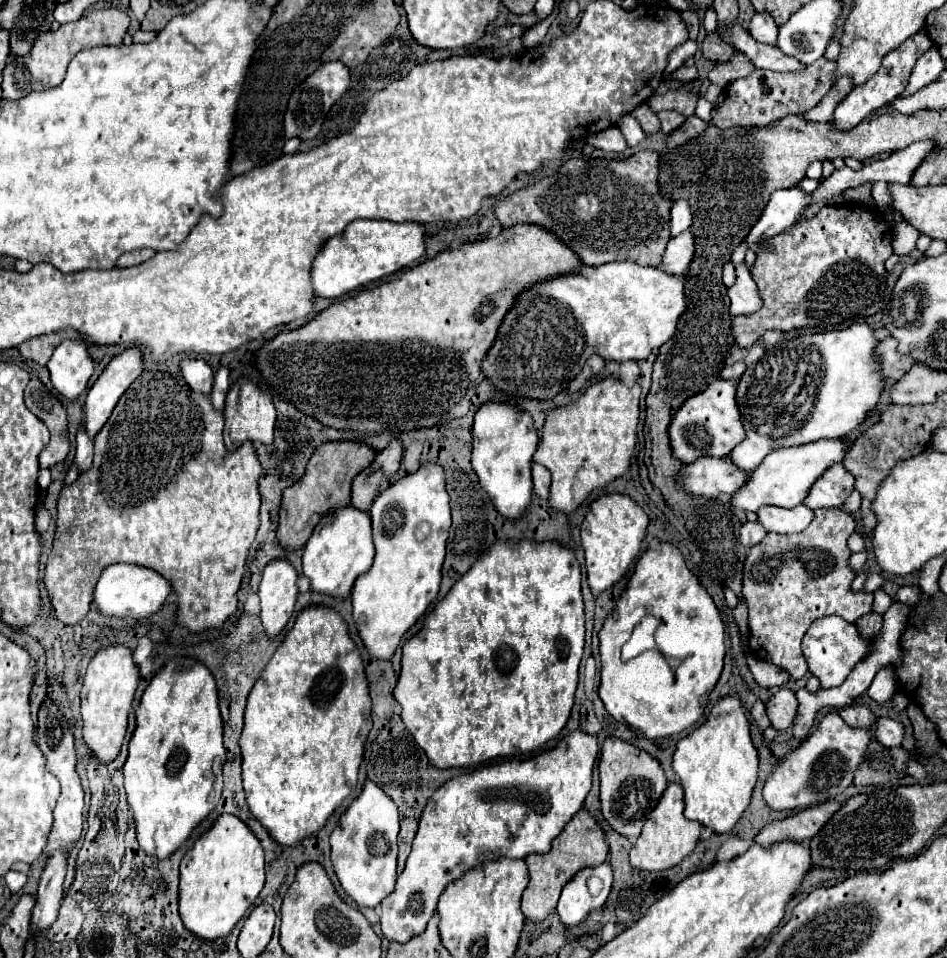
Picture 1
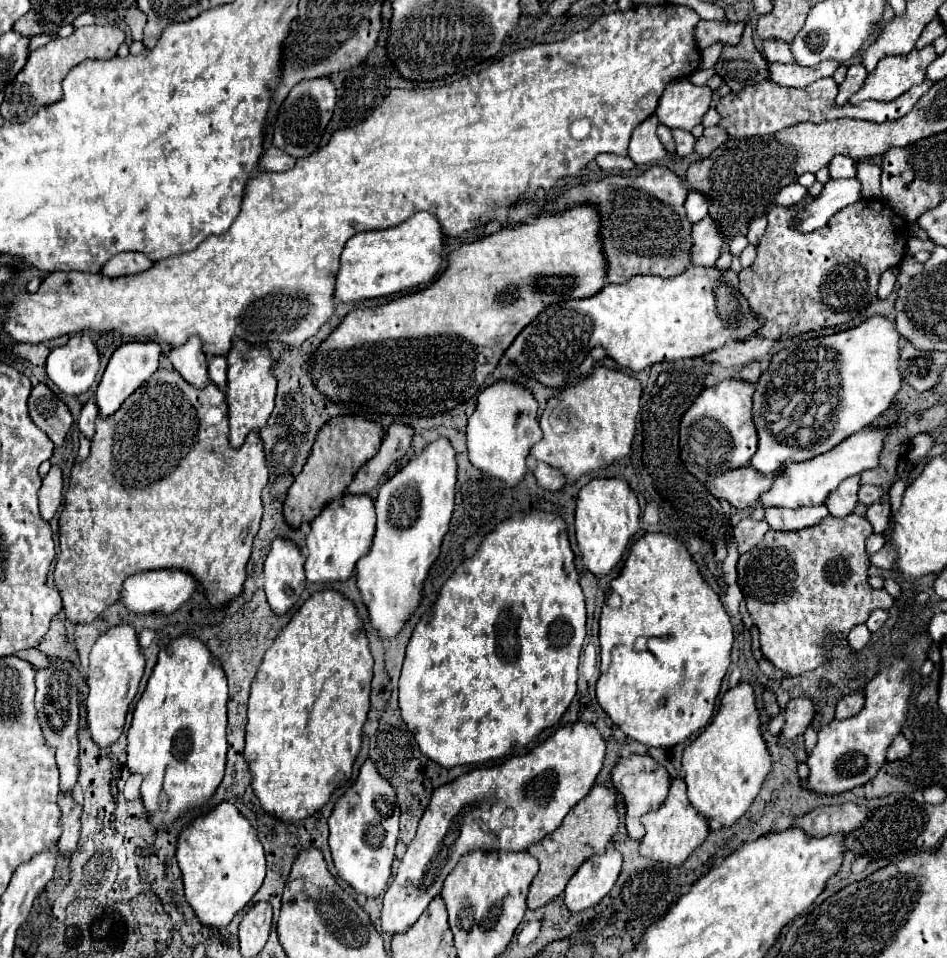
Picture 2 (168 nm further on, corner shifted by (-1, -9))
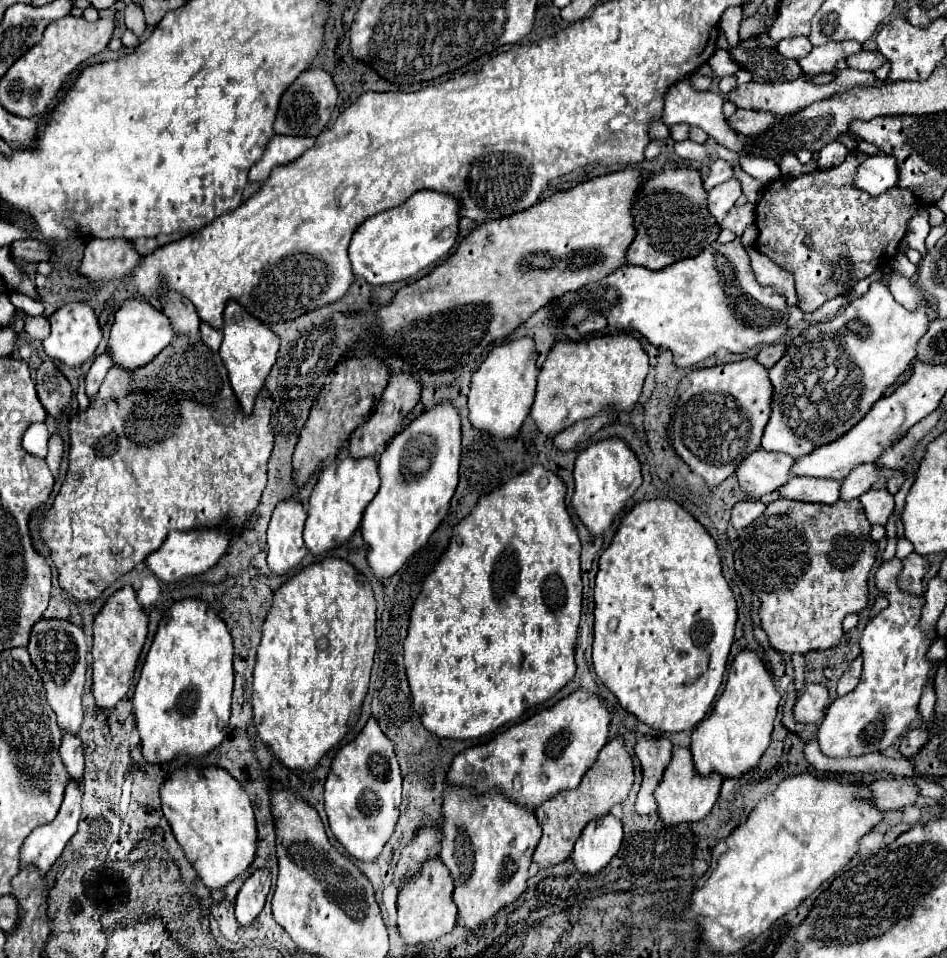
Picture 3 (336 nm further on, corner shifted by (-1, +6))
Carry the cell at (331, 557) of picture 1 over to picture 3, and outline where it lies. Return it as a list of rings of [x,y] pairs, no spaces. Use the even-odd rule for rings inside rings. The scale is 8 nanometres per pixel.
[[[337,456],[319,474],[319,480],[307,504],[307,522],[303,532],[307,550],[313,556],[321,556],[349,542],[349,538],[357,532],[363,512],[367,504],[371,504],[371,500],[375,498],[377,490],[379,490],[379,474],[377,474],[377,462],[373,458],[355,460],[351,456]]]

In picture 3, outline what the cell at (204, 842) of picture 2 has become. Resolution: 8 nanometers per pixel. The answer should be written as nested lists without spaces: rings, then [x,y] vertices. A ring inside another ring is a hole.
[[[183,768],[173,772],[167,782],[161,786],[161,800],[163,800],[163,814],[183,848],[187,860],[191,862],[193,870],[197,872],[199,880],[209,890],[221,890],[229,882],[233,882],[237,876],[245,874],[251,868],[251,862],[257,854],[257,826],[255,826],[255,814],[251,808],[249,796],[243,792],[241,784],[231,778],[223,768]]]

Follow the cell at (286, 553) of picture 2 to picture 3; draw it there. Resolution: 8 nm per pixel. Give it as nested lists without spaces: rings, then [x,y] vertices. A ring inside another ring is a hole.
[[[293,498],[275,506],[267,528],[267,564],[275,576],[291,574],[305,558],[305,518],[305,508]]]

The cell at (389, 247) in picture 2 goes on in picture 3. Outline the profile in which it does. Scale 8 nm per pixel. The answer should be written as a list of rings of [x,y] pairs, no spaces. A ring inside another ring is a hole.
[[[419,190],[405,204],[385,210],[357,226],[349,244],[353,274],[365,278],[369,284],[393,284],[407,280],[453,248],[459,234],[457,222],[455,198],[433,190]]]

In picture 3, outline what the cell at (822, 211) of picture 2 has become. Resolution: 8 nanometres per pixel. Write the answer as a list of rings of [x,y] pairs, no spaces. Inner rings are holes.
[[[869,156],[859,168],[855,170],[855,188],[877,196],[897,184],[897,164],[893,156]]]

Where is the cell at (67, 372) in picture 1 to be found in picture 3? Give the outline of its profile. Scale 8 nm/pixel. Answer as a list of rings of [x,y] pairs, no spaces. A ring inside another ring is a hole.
[[[85,302],[65,304],[49,318],[49,322],[51,322],[51,334],[43,340],[43,350],[51,360],[59,360],[71,368],[77,368],[95,354],[95,348],[101,342],[101,328],[91,306],[87,306]]]

